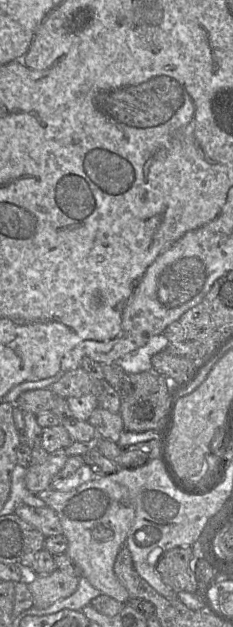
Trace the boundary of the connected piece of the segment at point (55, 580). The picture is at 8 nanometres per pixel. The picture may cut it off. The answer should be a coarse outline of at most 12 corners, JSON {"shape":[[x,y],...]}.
{"shape":[[58,569],[26,572],[33,606],[69,597],[77,577]]}

